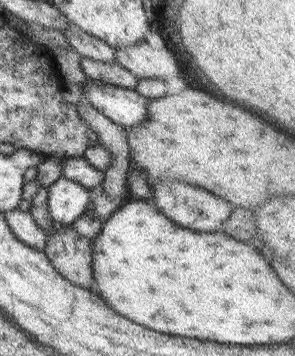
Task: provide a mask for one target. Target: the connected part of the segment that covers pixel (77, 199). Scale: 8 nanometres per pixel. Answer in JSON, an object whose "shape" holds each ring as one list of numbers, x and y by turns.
{"shape":[[64,177,46,189,51,217,63,225,72,225,77,218,84,215,86,206,91,201,89,188]]}

